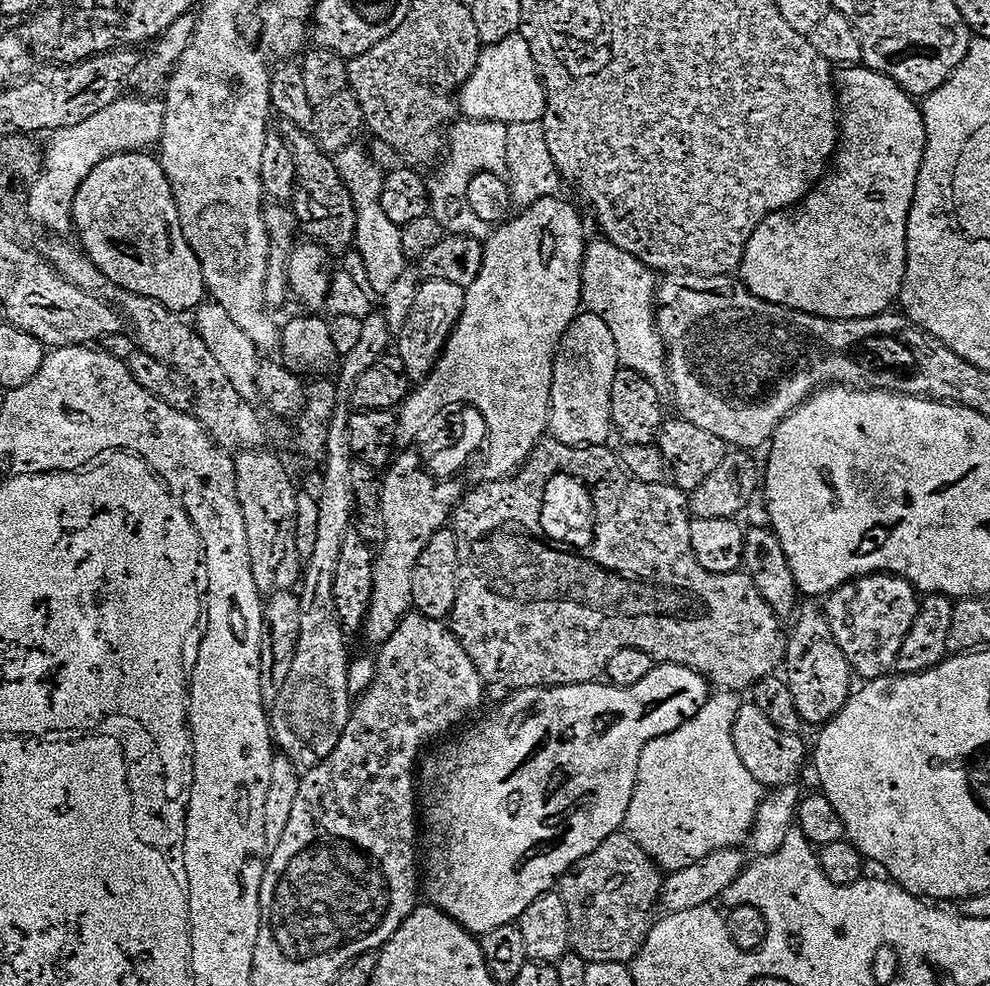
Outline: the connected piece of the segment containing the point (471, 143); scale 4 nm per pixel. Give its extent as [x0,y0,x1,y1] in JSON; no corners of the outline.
[430,118,509,221]

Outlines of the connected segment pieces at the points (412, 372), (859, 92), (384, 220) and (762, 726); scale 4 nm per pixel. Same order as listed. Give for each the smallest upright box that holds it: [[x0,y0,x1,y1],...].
[[398,278,466,377],[742,66,928,320],[336,142,408,296],[730,702,804,786]]

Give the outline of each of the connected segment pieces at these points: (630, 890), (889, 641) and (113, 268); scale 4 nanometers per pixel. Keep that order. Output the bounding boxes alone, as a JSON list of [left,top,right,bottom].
[[558,831,664,961],[822,574,921,681],[76,150,206,314]]

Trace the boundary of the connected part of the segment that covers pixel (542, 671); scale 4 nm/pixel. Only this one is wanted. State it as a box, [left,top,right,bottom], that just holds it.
[450,438,789,694]

